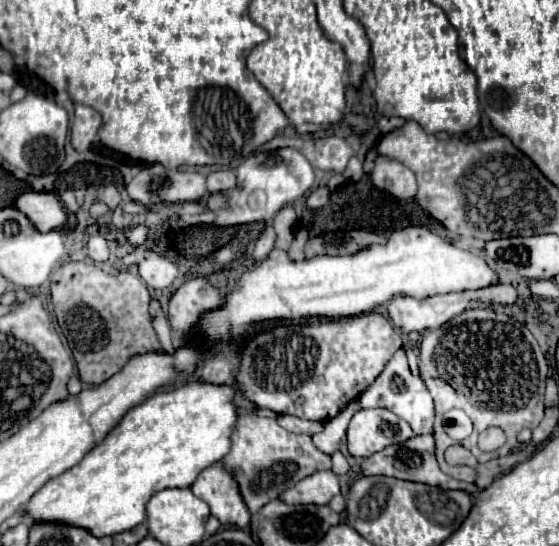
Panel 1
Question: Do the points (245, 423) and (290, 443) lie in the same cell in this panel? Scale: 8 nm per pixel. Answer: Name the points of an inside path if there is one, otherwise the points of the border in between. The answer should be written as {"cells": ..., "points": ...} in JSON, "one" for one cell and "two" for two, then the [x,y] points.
{"cells":"one","points":[[290,444]]}

